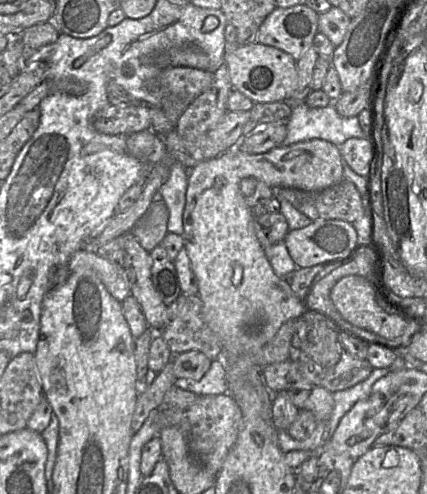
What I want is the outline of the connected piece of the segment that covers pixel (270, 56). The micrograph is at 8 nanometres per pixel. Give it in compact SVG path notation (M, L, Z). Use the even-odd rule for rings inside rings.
M227 20L224 36L224 62L228 67L233 88L254 103L282 102L292 95L297 85L298 72L297 61L290 54L256 42L239 45L236 29Z

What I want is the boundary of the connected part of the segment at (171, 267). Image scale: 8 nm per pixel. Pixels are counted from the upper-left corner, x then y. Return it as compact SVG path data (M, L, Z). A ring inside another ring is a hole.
M161 244L150 252L150 258L154 288L162 301L169 306L182 293L175 265Z

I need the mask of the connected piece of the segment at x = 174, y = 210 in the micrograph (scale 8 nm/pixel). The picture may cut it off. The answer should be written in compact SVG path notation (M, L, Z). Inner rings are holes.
M171 162L170 173L166 182L160 187L164 203L169 209L167 231L183 236L183 213L186 205L188 172L181 163Z

